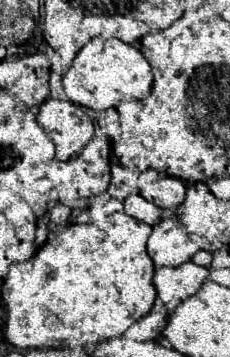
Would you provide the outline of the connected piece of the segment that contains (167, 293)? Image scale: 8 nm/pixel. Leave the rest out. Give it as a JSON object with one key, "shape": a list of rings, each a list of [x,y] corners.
{"shape":[[[185,262],[183,266],[177,266],[177,268],[155,268],[153,286],[155,286],[157,298],[167,308],[175,306],[177,302],[197,294],[207,274],[209,274],[207,268],[197,266],[193,262]]]}

